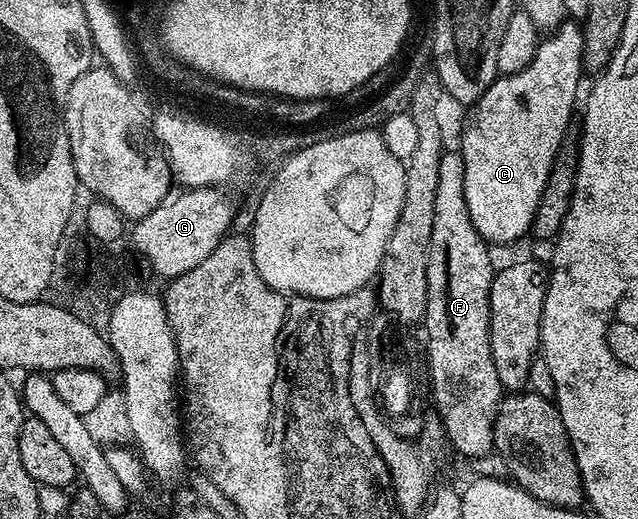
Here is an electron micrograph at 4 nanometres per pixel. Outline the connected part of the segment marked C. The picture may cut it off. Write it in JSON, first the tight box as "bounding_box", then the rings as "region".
{"bounding_box":[459,20,583,245],"region":[[[565,20],[555,32],[541,40],[536,49],[536,58],[525,69],[514,75],[497,76],[490,88],[476,100],[475,108],[467,114],[459,151],[466,167],[466,207],[474,227],[489,243],[497,241],[504,245],[507,241],[518,240],[523,233],[531,230],[546,179],[560,146],[565,144],[564,132],[572,121],[576,88],[580,85],[582,74],[583,43],[583,28],[575,20]]]}

